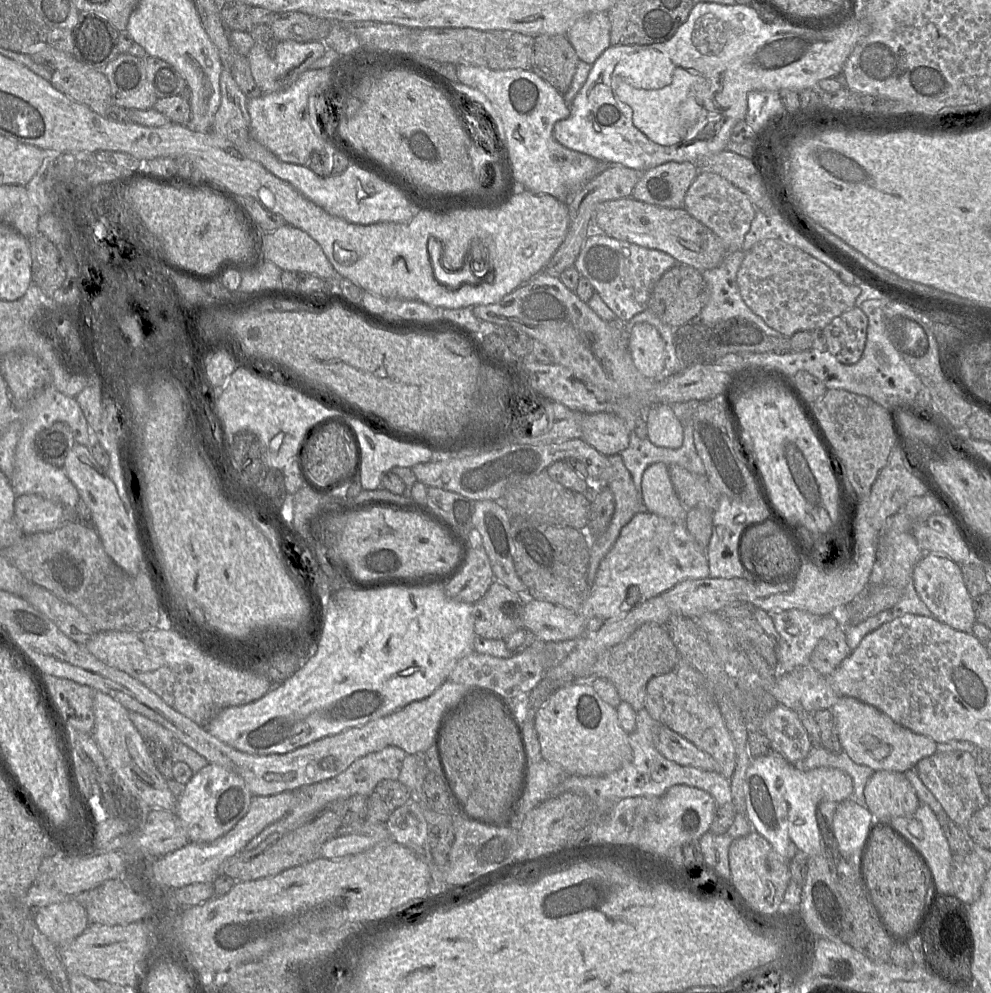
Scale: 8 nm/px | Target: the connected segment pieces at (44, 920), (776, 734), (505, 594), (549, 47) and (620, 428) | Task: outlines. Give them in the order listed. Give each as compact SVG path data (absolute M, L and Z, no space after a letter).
M75 898L45 906L34 915L34 922L55 945L64 945L89 926L85 907Z
M780 704L764 715L759 731L769 740L772 751L792 764L799 764L812 747L799 714Z
M497 579L492 582L485 595L473 604L473 626L476 636L484 639L503 640L523 629L525 601L515 592L501 584Z
M565 35L534 37L531 70L563 95L571 86L578 62Z
M613 413L581 415L581 439L605 456L620 454L629 446L631 431L625 421Z

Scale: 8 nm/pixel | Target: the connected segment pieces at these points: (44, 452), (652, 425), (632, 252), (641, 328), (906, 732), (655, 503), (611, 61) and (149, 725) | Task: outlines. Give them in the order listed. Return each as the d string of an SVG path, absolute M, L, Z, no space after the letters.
M54 422L37 434L35 451L43 461L62 468L74 444L70 427L64 422Z
M657 404L645 414L648 439L658 447L677 449L683 443L683 423L669 404Z
M593 231L584 242L574 267L581 277L589 280L617 319L628 322L648 308L655 284L677 264L676 259L663 251L644 248Z
M641 322L635 324L630 329L628 350L631 354L635 367L646 378L660 379L664 376L672 375L665 374L665 342L659 331L651 324Z
M849 696L839 697L830 709L840 745L851 760L874 771L904 773L917 763L936 753L936 742L895 723L875 707Z
M650 465L643 474L641 489L642 501L648 512L685 524L687 509L678 499L667 465Z
M699 2L694 4L687 20L680 25L674 35L666 42L649 45L611 45L606 49L592 65L584 86L572 101L569 117L555 123L553 136L562 146L591 156L599 162L622 165L642 172L667 162L695 162L697 159L702 159L707 155L713 155L726 149L734 126L738 122L745 120L747 95L750 91L779 92L782 89L790 89L800 92L807 88L814 88L820 80L836 77L842 73L844 64L854 47L869 32L870 24L863 15L852 18L833 29L818 32L794 27L776 19L774 21L766 21L762 18L761 11L750 6Z
M129 711L129 718L145 740L150 757L166 781L173 779L172 768L175 762L185 762L193 774L209 763L161 724L134 711Z

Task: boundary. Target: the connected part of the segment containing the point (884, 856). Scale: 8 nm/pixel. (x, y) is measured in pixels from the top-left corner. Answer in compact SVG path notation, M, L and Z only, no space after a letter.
M877 828L861 862L861 874L881 921L897 939L903 941L915 929L921 915L934 896L929 867L888 828Z

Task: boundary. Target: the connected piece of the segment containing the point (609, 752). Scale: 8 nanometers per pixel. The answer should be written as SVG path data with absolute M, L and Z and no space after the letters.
M575 681L555 691L537 711L534 719L542 759L571 775L598 776L611 773L632 760L628 735L621 727L617 711L605 703L591 686L591 681Z

